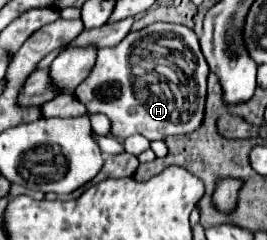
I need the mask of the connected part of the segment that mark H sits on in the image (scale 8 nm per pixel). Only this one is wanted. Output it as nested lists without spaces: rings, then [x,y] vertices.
[[[153,23],[139,31],[129,31],[127,37],[115,45],[97,51],[97,63],[89,77],[75,89],[75,97],[91,111],[103,113],[111,121],[111,135],[125,139],[129,135],[143,135],[149,141],[165,139],[169,135],[191,133],[203,121],[205,93],[207,93],[207,61],[199,49],[197,35],[183,25]]]

